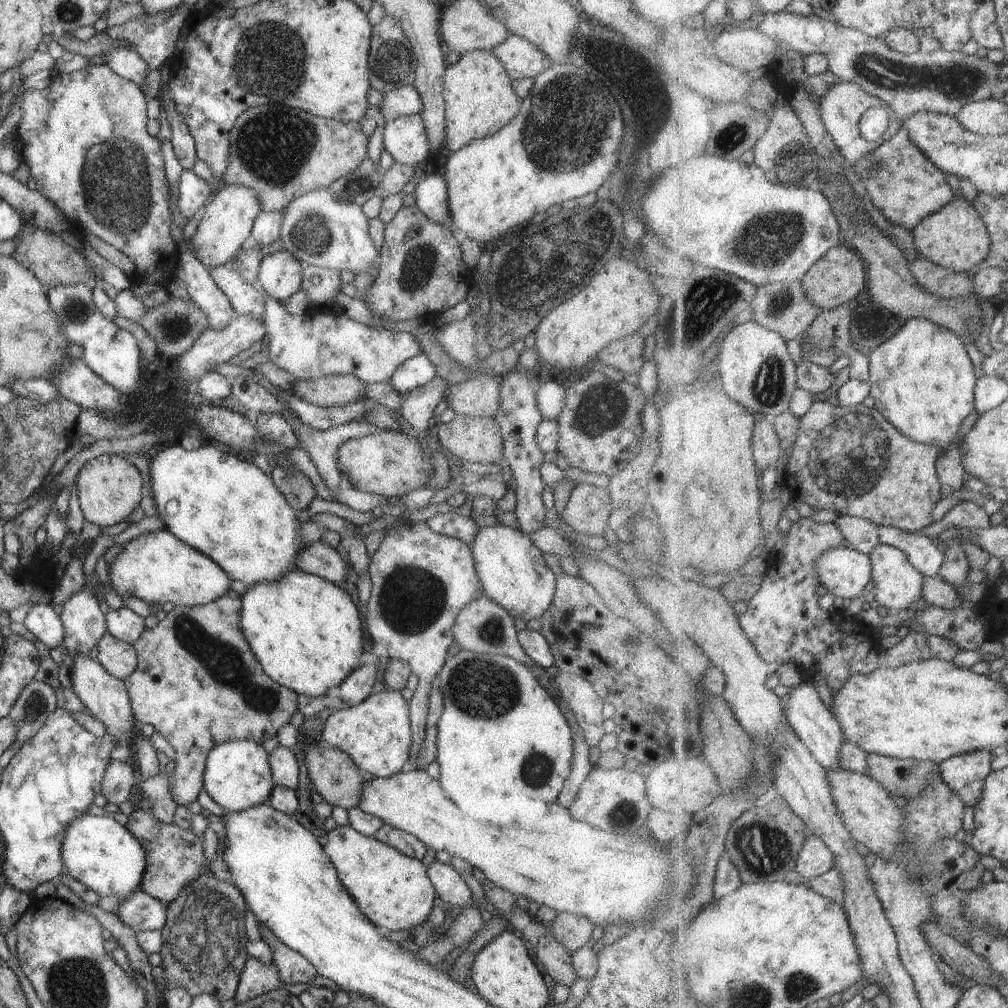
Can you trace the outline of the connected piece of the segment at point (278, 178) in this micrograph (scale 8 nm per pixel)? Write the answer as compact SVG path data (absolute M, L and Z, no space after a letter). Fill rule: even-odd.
M269 103L249 107L237 116L228 132L228 139L228 165L222 173L218 190L225 185L251 188L258 196L261 212L281 211L297 197L328 187L334 180L354 171L367 157L368 136L361 131L360 120L341 122L285 106L269 106Z

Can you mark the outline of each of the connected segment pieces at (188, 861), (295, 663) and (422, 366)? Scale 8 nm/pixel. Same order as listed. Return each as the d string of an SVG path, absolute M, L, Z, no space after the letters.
M140 809L131 812L124 827L144 850L145 866L138 888L145 894L168 903L185 884L208 872L208 861L203 857L201 848L202 836L195 836L191 828L185 830L173 823L165 825Z
M295 568L273 582L261 581L247 587L240 599L238 625L250 651L271 680L298 695L320 697L329 688L339 686L366 659L361 648L358 605L341 586Z
M420 352L399 364L387 382L402 395L408 390L425 384L435 376L435 367L427 359L425 353Z

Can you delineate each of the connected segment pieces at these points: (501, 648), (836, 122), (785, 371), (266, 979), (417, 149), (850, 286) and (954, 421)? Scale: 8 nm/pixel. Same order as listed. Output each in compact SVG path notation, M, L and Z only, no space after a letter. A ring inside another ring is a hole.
M481 595L468 602L455 617L451 627L452 637L460 649L474 653L508 656L524 664L529 670L534 662L523 652L516 639L513 617L494 600Z
M841 81L829 87L828 90L819 97L820 115L823 119L824 125L827 127L829 134L835 139L838 149L841 154L849 162L850 168L853 168L855 163L859 163L861 159L873 154L883 143L888 143L891 139L895 139L900 134L900 130L904 127L894 110L883 102L880 98L871 96L865 92L857 83L850 83L849 81ZM873 107L879 107L888 110L890 113L889 130L883 136L882 141L867 140L860 131L860 120L862 116Z
M747 321L728 332L729 336L719 346L716 372L725 390L733 400L747 407L755 414L772 419L789 411L793 390L798 388L799 368L788 354L787 341L778 332Z
M249 956L240 972L233 999L236 1004L241 1004L281 986L279 971L274 964L266 966L256 958Z
M420 113L403 115L384 124L383 149L395 163L415 166L429 155L428 140Z
M846 243L831 249L811 268L802 280L805 294L821 310L834 312L840 307L857 302L867 289L867 264L861 254Z
M910 318L885 342L869 354L871 376L870 395L874 398L873 408L881 411L895 428L910 439L920 443L934 444L944 451L955 442L963 422L975 410L975 366L965 349L965 340L944 326L926 318Z

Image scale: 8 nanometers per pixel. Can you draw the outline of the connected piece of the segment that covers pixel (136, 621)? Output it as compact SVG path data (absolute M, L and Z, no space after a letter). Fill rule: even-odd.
M128 607L109 609L104 614L106 632L117 640L125 641L132 645L134 640L144 631L143 617L138 616Z

